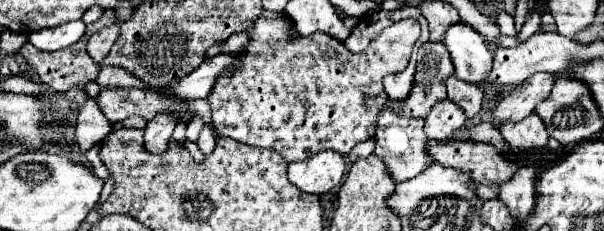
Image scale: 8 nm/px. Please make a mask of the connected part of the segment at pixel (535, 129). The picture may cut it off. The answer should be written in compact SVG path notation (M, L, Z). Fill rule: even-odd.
M536 114L516 124L512 124L510 120L508 124L500 128L500 134L512 148L520 148L520 150L522 148L544 148L550 138L544 128L544 122Z

